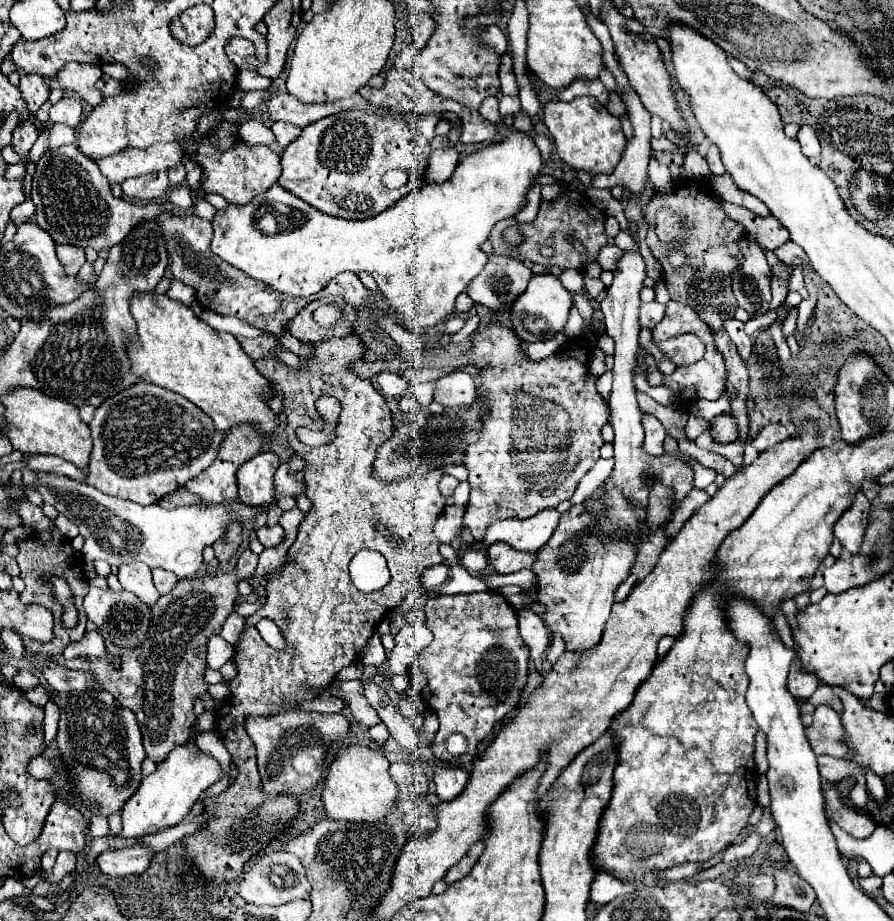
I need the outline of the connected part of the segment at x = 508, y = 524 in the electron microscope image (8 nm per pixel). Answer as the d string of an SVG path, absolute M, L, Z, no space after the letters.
M544 509L528 519L498 519L486 527L484 543L508 543L516 551L538 553L554 533L560 513L556 509Z

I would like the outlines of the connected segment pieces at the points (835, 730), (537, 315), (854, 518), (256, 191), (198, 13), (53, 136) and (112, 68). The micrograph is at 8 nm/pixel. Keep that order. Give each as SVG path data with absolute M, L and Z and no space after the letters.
M818 705L813 713L812 727L806 728L806 737L814 749L816 755L828 753L832 757L840 759L840 749L834 745L834 739L842 735L842 725L840 725L840 715L830 707L830 705Z
M546 273L546 275L534 275L530 279L526 291L518 295L516 301L512 303L508 317L512 321L516 335L522 341L546 341L552 339L558 331L562 331L570 307L572 307L570 293L562 287L562 283L554 275Z
M858 491L852 507L834 525L834 537L852 555L856 555L860 551L866 527L870 523L870 513L872 513L870 501L866 501L866 495L862 491Z
M208 137L202 141L190 141L186 147L186 155L190 155L194 161L200 163L200 167L206 171L208 179L204 183L206 193L218 193L228 203L242 205L252 201L256 195L262 195L268 187L276 183L280 177L280 155L272 147L254 147L238 141L230 151L218 151L210 145Z
M194 5L188 7L182 15L170 21L170 31L174 39L186 45L200 45L212 33L214 19L212 9L208 5Z
M50 125L50 141L48 147L60 147L76 143L76 129L64 127L64 125Z
M108 63L108 65L102 65L102 71L114 79L120 79L120 81L128 81L132 75L128 71L128 67L124 65L118 65L118 63Z

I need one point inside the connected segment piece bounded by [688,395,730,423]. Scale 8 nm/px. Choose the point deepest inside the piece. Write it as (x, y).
(707, 410)

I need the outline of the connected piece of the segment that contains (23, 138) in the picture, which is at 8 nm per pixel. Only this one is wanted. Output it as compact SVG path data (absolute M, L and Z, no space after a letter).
M22 121L16 129L14 129L14 135L12 135L12 147L20 153L20 155L26 155L34 141L38 139L38 129L36 129L36 121Z

